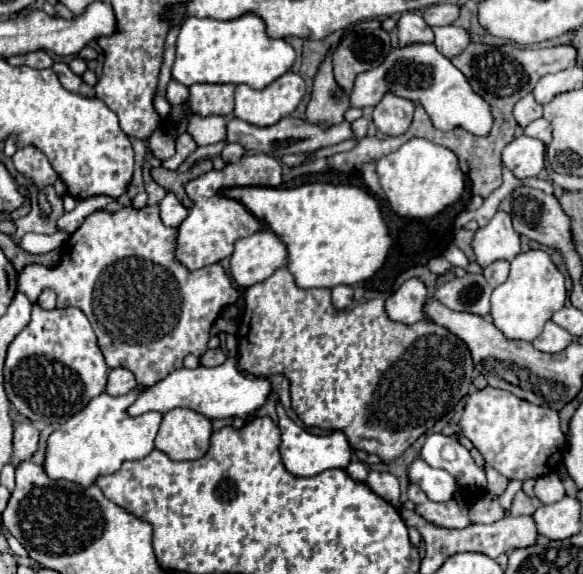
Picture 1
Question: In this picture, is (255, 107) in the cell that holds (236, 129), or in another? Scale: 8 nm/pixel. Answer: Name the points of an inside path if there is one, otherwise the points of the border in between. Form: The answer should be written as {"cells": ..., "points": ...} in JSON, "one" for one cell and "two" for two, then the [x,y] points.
{"cells":"two","points":[[232,116],[259,127],[274,125],[283,117],[290,116]]}

